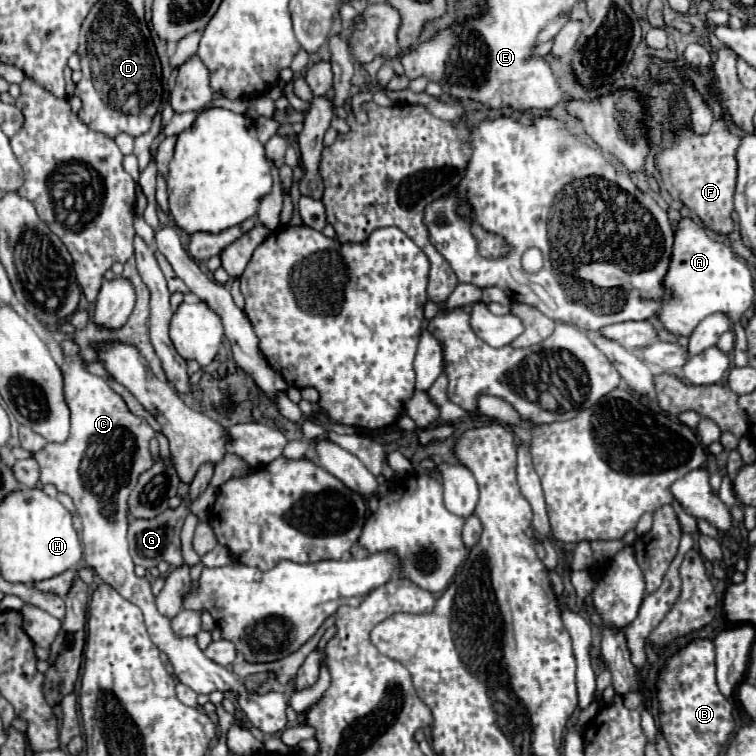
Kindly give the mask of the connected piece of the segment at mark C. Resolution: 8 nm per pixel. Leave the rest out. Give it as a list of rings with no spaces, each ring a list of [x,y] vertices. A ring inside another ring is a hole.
[[[65,341],[61,347],[65,355],[63,373],[65,399],[71,409],[71,435],[67,443],[47,443],[47,447],[37,451],[33,457],[41,467],[41,483],[55,485],[57,491],[67,493],[77,507],[83,525],[81,543],[85,563],[93,567],[107,585],[117,589],[121,597],[143,611],[145,625],[155,647],[163,651],[171,661],[181,661],[183,685],[191,687],[199,695],[209,695],[213,691],[233,691],[241,711],[247,715],[247,721],[253,723],[253,727],[267,735],[283,731],[289,723],[289,699],[285,697],[285,693],[249,693],[243,679],[203,655],[203,651],[197,647],[195,637],[179,639],[169,625],[171,621],[159,615],[149,581],[135,575],[135,565],[127,547],[127,497],[135,487],[137,477],[153,465],[149,441],[155,437],[155,431],[143,417],[129,413],[123,397],[117,395],[105,379],[91,375],[81,367],[79,347],[75,343]]]

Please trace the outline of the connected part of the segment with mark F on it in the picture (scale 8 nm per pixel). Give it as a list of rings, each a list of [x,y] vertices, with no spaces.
[[[719,119],[707,135],[695,135],[687,127],[675,137],[675,145],[657,157],[663,187],[673,199],[689,207],[707,229],[729,235],[733,233],[733,191],[737,177],[735,151],[741,145],[741,133],[729,131],[729,121]]]

